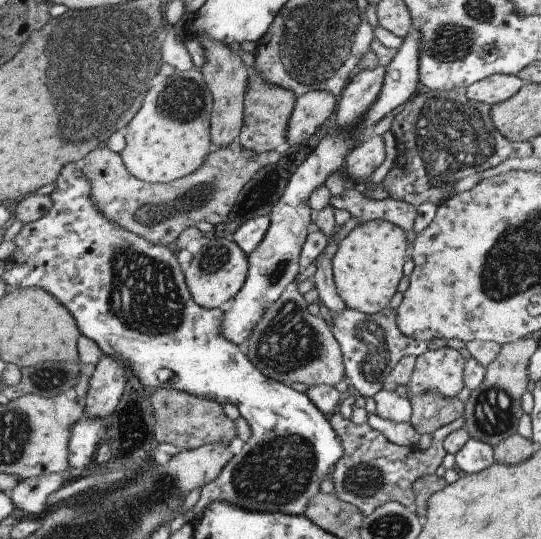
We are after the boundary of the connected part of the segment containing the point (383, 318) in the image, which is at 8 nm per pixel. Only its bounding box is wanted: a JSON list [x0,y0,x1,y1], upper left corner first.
[329,307,428,397]

